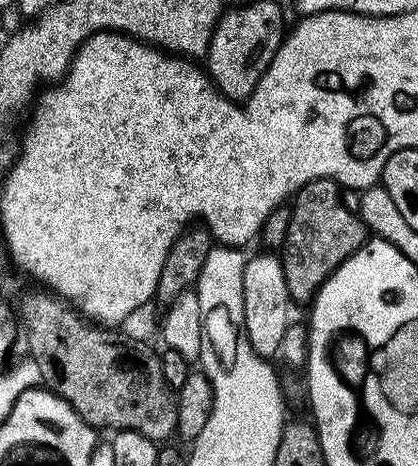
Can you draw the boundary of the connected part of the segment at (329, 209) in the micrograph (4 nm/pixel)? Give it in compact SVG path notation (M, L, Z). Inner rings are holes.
M314 178L312 182L305 183L290 203L291 218L287 221L287 235L281 247L281 259L285 276L285 288L292 303L310 303L315 293L323 287L323 282L332 274L346 258L351 258L353 252L363 247L369 237L369 231L364 226L354 209L351 210L343 203L341 187L334 178Z

